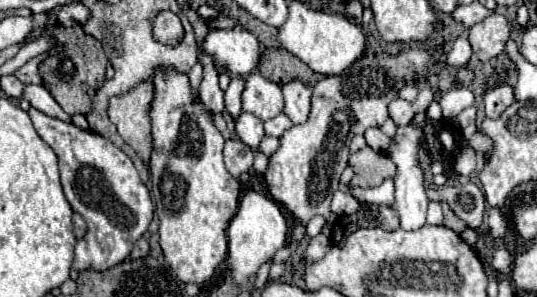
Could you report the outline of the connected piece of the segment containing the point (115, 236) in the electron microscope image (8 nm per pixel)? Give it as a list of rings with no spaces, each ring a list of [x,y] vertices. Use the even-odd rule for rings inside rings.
[[[30,107],[28,115],[36,133],[54,149],[60,165],[60,181],[72,211],[80,213],[88,225],[84,239],[74,249],[74,269],[110,269],[122,263],[136,239],[140,239],[152,221],[154,205],[146,185],[140,181],[132,159],[94,131],[80,131],[72,123],[48,117]],[[100,171],[104,177],[100,177]]]

